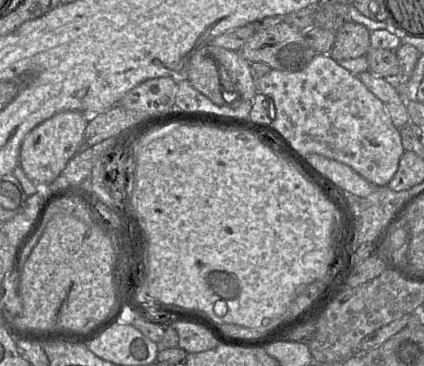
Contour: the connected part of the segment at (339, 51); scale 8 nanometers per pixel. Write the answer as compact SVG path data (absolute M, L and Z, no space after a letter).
M346 22L337 32L329 56L334 60L365 56L370 47L370 30L357 22Z

